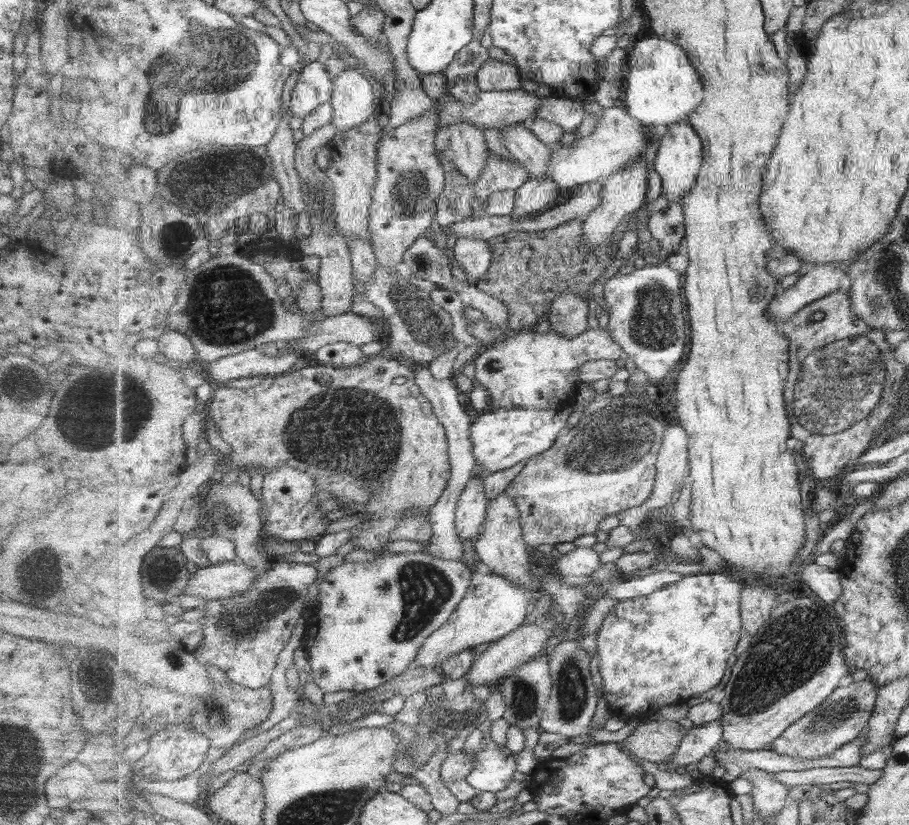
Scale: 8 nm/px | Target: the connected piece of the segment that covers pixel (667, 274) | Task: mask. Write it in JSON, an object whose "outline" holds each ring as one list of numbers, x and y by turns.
{"outline":[[669,257,655,264,636,263,632,272,613,275,606,280,604,297,609,307,607,329,623,347,624,354,647,374,657,386,669,376,683,360,687,350,687,318,683,314,685,294,681,272,671,268]]}

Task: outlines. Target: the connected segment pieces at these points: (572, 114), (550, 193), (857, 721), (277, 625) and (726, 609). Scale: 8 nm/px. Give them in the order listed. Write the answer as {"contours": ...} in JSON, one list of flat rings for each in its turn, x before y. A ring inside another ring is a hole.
{"contours":[[[547,97,537,110,537,117,561,125,566,131,577,130,585,116,585,102,569,97]],[[531,179,527,181,519,190,516,190,515,210,511,214,512,218,528,218,529,209,538,213,548,210,553,205,553,200,557,196,560,186,551,179]],[[865,678,847,681,839,687,822,706,791,725,781,738,771,744,771,750,779,754,809,759,835,753,843,745,854,741,864,733,878,702,878,684]],[[276,559,269,570,255,580,255,586,243,594,235,594,231,598,209,600,205,604,207,608,207,622,205,622,205,642,203,646,196,648,195,655,204,665,213,664,227,673,229,679,250,689,258,689,271,684,273,670,277,666,279,654,289,644,289,638,303,622,303,618,310,614,309,603,312,602,316,589,316,580,319,570,312,565,288,563]],[[722,570,713,574,687,574,683,577,683,580,667,585,661,590,649,594,649,596,619,601,619,603,613,607,613,611,611,611,605,621,603,621,603,625,601,625,601,628,598,630,596,639,599,671,604,685,602,697,609,702,609,705,615,712,623,716,623,718,632,718,638,714,643,714,643,712,649,712,651,709,658,711,661,707,667,705,679,705,681,702,687,702,690,698,707,692,707,690,713,690,713,688,725,678,729,658,735,654,737,644,739,644,739,640,741,640,741,633,745,631,742,619,742,592,744,587,745,585,742,583,741,579,734,576,732,573]]]}

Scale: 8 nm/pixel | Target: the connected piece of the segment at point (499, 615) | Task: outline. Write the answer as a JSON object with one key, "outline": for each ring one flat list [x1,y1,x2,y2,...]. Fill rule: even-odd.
{"outline":[[482,568,472,574,472,583,467,592,467,596,459,603,455,612,451,615,449,621,442,626,441,629,435,631,423,644,422,649,419,650,416,658,416,666,421,667,435,667,437,660,441,662,449,657,455,656,457,653,463,652,465,649,471,649,479,644,492,644,497,642,501,637,507,636,509,633,517,630,520,626,525,624,527,620,527,606,532,602,530,590,521,585,515,585,515,582,509,579,493,574,491,571]]}

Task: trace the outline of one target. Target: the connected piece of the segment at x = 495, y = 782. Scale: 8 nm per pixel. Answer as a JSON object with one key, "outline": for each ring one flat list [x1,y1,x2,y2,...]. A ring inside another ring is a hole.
{"outline":[[489,720,481,722,469,734,463,746,463,751,475,753,478,764,467,781,481,793,505,790,517,772,517,755,507,746,491,740,490,730]]}

